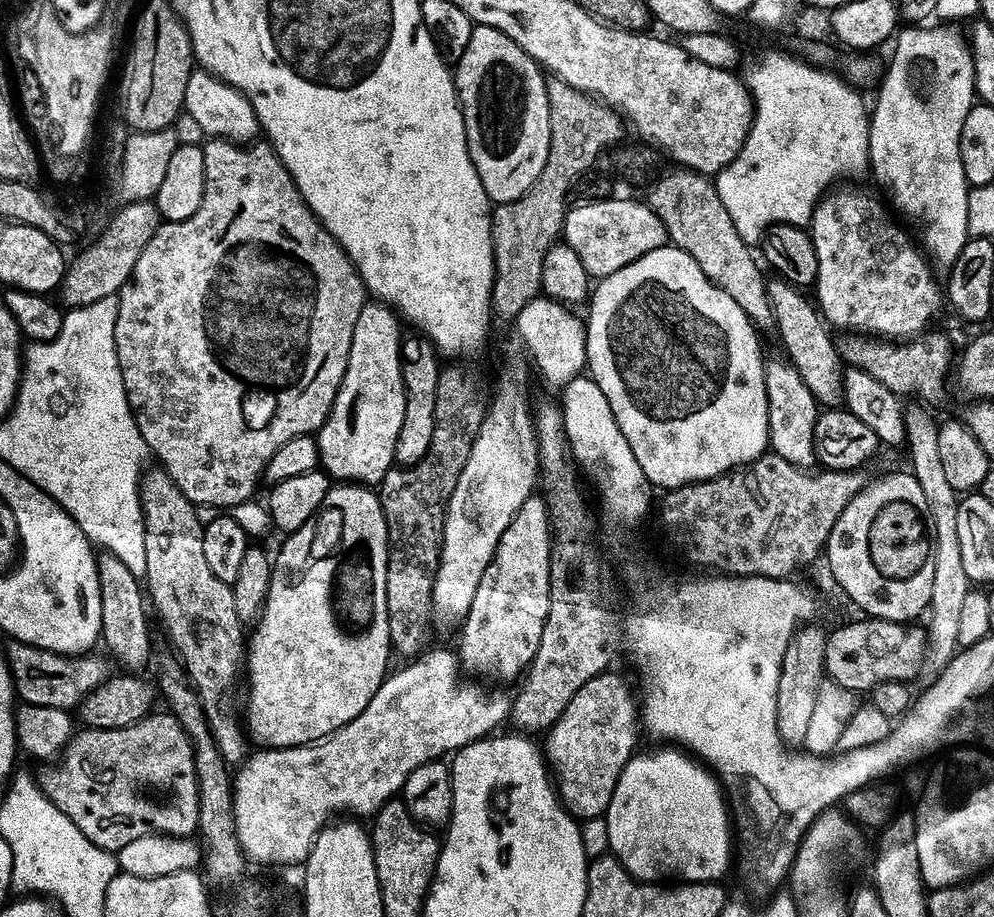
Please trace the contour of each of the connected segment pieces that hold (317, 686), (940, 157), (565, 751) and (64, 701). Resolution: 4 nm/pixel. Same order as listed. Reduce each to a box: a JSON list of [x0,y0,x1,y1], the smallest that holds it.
[[246,483,394,750],[870,24,978,268],[546,670,642,822],[6,642,110,713]]

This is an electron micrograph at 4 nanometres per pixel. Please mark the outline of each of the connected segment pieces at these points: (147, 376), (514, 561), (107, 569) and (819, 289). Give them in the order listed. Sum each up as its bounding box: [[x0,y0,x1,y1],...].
[[116,138,370,510],[458,494,554,681],[96,551,152,674],[810,192,946,342]]

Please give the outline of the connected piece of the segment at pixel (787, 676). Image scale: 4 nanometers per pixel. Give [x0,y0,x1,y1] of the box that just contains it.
[778,624,827,747]

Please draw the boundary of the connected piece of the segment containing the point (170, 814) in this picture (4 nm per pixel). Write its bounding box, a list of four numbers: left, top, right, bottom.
[38,714,200,854]

